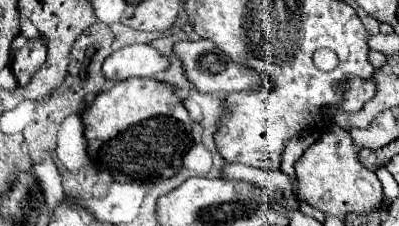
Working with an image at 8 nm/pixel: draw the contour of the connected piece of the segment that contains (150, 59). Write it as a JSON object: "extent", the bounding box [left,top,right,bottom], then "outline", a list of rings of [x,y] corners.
{"extent":[103,45,169,81],"outline":[[[131,45],[109,55],[103,63],[103,75],[109,81],[121,81],[129,77],[153,79],[169,65],[169,59],[161,57],[151,45]]]}

